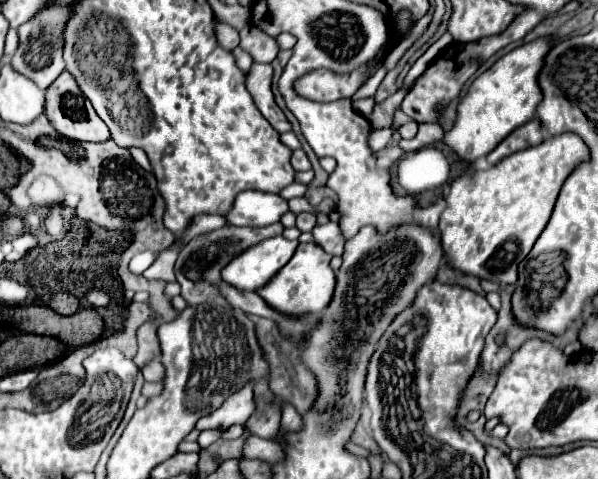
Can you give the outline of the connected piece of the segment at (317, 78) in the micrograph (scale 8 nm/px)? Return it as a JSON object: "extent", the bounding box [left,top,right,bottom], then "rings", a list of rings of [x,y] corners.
{"extent":[296,68,374,102],"rings":[[[364,68],[344,76],[334,74],[330,70],[316,70],[316,72],[308,72],[296,82],[296,92],[316,102],[332,102],[338,98],[350,98],[372,74],[374,70],[368,72]]]}

